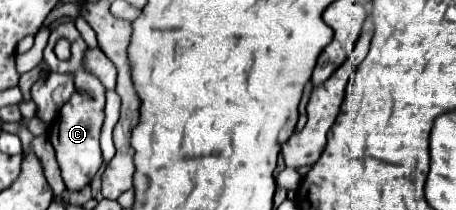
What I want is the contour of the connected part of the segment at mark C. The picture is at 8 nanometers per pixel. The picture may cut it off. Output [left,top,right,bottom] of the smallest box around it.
[43,21,105,191]

